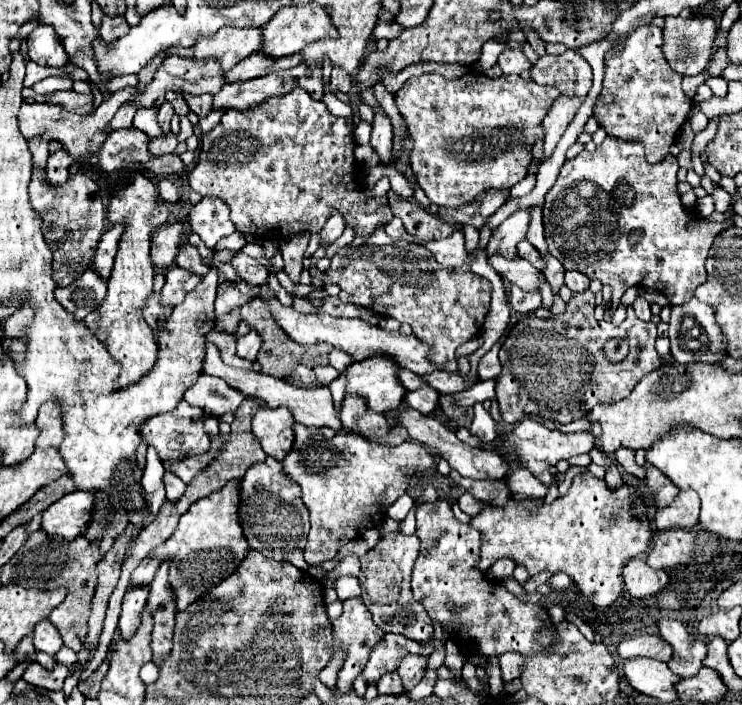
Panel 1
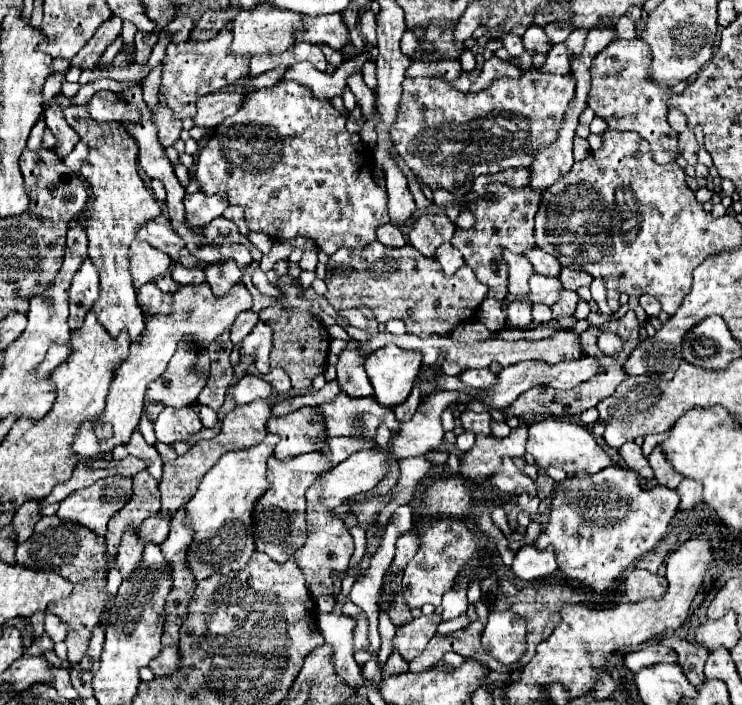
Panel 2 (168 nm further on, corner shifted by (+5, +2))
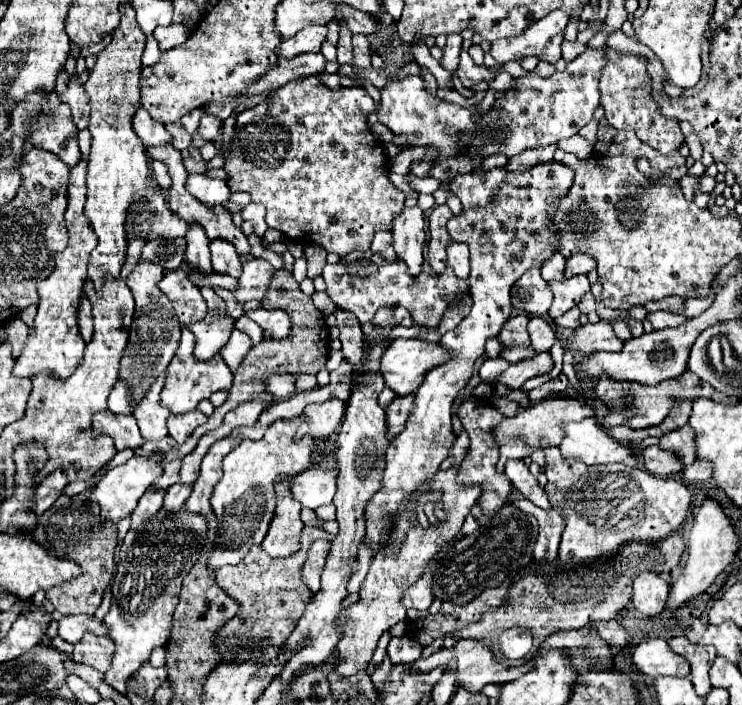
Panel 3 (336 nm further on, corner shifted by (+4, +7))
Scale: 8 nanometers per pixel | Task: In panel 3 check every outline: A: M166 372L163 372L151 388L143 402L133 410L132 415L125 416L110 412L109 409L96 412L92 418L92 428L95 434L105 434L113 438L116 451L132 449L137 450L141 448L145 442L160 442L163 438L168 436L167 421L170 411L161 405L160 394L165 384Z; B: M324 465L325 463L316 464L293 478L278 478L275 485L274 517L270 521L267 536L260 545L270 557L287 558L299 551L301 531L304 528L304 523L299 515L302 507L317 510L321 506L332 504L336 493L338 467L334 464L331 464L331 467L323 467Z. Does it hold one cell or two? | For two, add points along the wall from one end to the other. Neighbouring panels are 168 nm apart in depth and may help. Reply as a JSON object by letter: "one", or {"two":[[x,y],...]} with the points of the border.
{"A":{"two":[[132,414],[138,426],[138,431],[146,441]]},"B":{"two":[[291,478],[289,491],[291,496],[302,506]]}}

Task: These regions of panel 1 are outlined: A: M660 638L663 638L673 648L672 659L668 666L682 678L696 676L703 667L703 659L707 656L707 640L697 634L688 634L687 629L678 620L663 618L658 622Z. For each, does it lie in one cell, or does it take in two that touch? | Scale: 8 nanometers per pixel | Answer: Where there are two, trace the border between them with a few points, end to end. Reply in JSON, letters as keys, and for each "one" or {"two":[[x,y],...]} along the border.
{"A":"one"}

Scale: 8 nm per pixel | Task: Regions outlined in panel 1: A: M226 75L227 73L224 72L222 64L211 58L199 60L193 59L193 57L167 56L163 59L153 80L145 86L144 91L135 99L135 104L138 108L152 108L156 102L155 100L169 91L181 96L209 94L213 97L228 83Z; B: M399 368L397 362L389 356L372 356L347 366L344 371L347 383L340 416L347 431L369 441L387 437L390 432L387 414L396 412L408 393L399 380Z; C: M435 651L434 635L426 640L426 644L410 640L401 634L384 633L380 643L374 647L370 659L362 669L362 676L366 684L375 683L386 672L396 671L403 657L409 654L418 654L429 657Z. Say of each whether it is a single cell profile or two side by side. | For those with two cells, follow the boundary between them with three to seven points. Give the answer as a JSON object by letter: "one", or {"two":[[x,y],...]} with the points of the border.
{"A":"one","B":{"two":[[345,393],[360,394],[370,409],[386,414]]},"C":"one"}

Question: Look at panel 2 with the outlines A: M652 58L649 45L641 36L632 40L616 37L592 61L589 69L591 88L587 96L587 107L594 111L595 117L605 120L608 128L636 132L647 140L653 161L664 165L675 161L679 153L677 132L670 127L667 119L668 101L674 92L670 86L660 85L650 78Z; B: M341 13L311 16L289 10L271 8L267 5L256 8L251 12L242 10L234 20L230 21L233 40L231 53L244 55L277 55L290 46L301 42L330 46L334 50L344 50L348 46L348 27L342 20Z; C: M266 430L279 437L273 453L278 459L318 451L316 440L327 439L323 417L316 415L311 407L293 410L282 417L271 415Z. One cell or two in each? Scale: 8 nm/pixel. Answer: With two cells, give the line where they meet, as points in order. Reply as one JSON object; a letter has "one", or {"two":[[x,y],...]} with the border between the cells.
{"A":"one","B":{"two":[[301,14],[300,24],[302,28],[297,29],[292,34],[293,44]]},"C":"one"}

